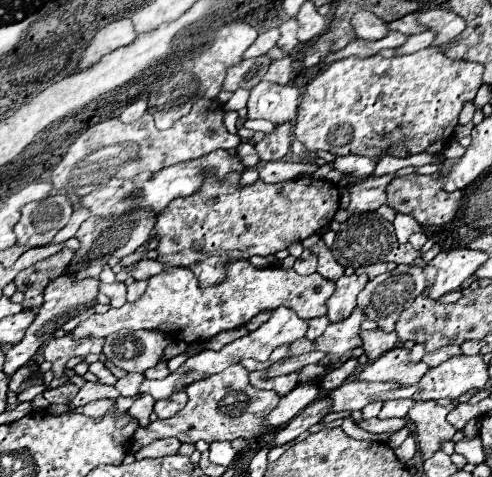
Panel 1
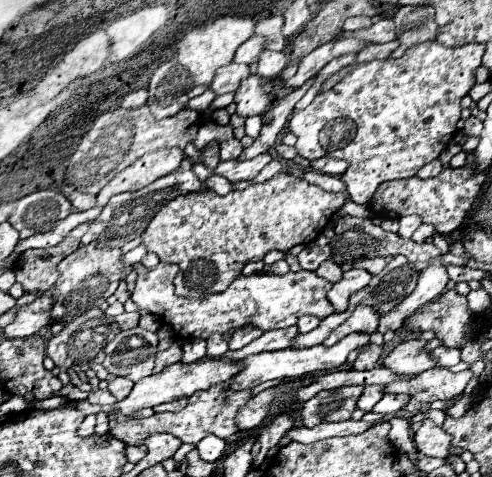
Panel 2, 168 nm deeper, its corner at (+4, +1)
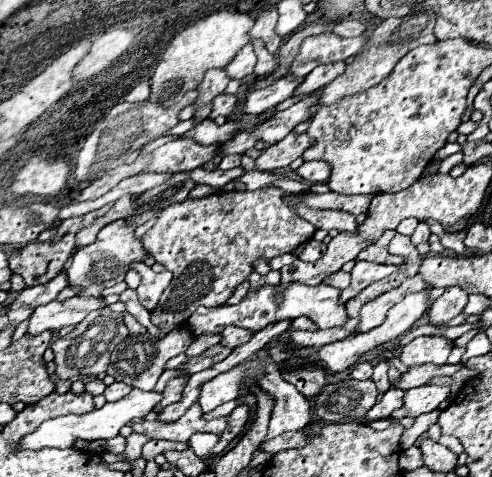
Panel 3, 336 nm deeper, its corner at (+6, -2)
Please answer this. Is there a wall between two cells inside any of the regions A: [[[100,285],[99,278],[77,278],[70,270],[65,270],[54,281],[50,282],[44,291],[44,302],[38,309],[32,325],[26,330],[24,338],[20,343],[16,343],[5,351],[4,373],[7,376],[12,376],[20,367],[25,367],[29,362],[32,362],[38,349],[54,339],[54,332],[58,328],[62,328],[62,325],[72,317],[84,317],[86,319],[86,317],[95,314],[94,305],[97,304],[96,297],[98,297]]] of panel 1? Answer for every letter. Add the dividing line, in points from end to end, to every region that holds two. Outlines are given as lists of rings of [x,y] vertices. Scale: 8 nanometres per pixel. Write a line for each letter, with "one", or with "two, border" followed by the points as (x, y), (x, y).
A: one

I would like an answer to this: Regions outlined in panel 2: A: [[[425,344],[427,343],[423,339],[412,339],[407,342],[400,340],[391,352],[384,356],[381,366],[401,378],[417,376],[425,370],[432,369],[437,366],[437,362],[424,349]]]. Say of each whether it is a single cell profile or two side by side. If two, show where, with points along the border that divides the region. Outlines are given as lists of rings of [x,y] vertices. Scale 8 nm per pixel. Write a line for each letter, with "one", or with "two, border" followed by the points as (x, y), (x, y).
A: one

